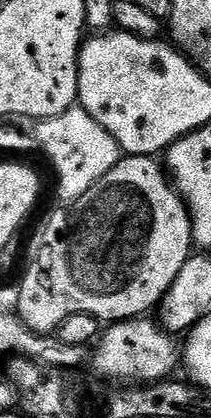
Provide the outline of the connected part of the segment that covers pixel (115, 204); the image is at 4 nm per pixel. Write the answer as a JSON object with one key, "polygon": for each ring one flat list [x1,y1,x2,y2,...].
{"polygon":[[135,154,122,157,121,161,103,176,83,197,76,202,66,205,65,210,57,210,37,231,29,242,29,267,25,270,25,279,19,282,18,302,16,313,28,330,34,334,52,335,67,320,67,316,76,314,90,314,92,318,100,320,105,324,114,322,125,322,128,318,140,318,150,313,149,309,160,307,161,298,175,284,175,276,183,272,183,264,194,253,195,243,193,241,193,225,189,219,189,209,185,206,185,199,177,192,173,185,166,167,156,157,147,154]]}

